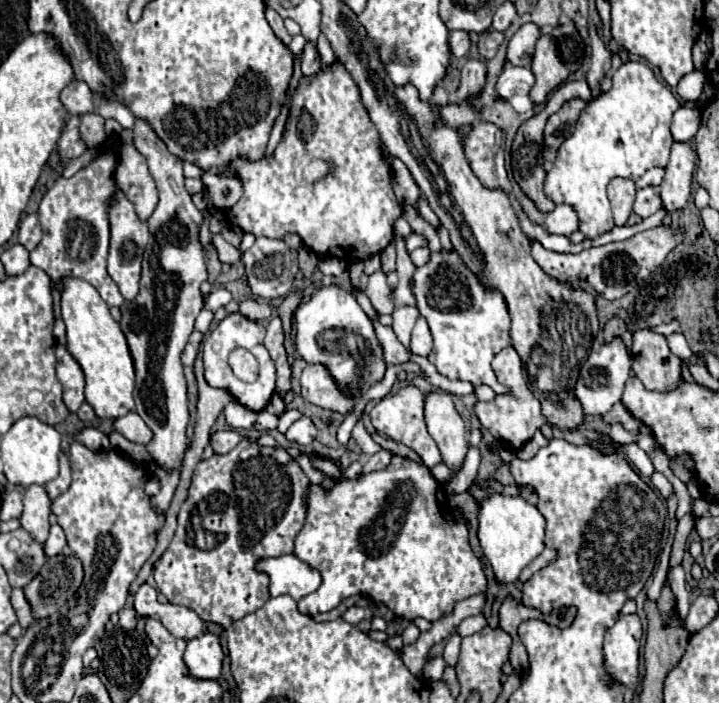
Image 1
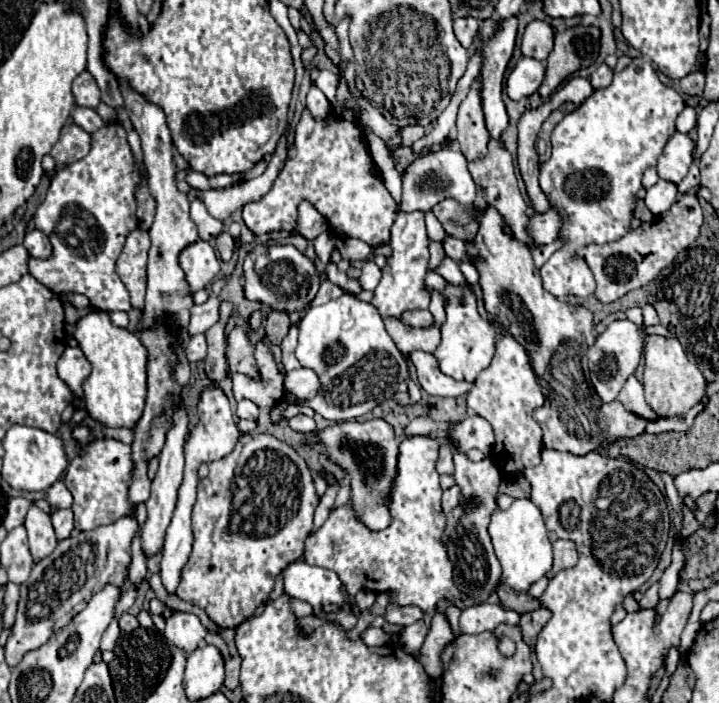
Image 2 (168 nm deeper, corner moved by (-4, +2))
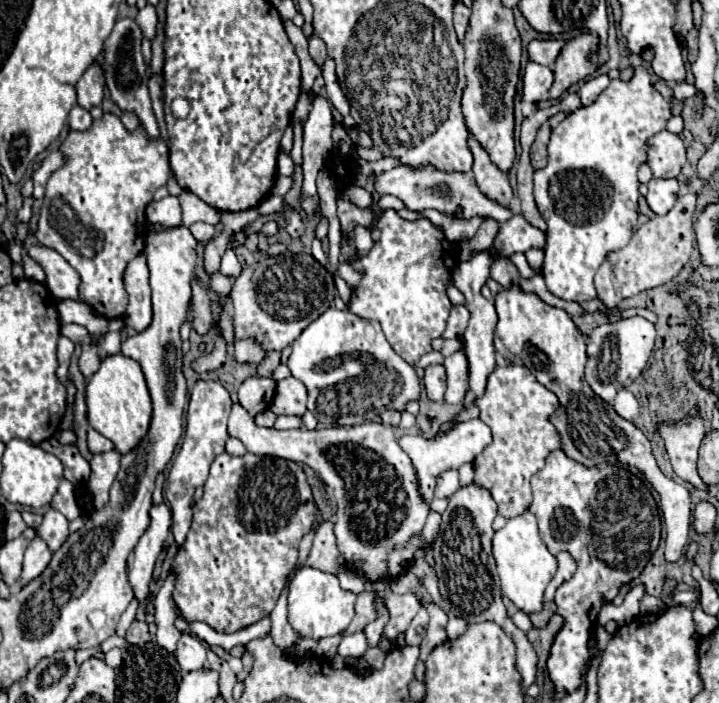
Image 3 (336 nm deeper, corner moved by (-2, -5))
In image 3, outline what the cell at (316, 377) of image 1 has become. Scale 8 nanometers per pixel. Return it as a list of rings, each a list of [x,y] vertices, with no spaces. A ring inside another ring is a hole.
[[[288,376],[276,384],[276,394],[270,404],[274,414],[302,416],[306,412],[306,388],[296,378]]]

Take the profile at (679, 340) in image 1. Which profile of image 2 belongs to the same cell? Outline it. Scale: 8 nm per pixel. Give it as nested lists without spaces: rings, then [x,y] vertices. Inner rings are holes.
[[[614,321],[608,325],[608,329],[596,339],[596,343],[588,349],[588,369],[590,369],[590,381],[598,393],[598,397],[604,403],[616,401],[624,381],[636,371],[640,357],[642,357],[642,337],[644,333],[654,333],[654,335],[666,335],[666,337],[676,337],[676,333],[672,333],[670,329],[656,325],[656,327],[646,327],[644,331],[638,331],[638,327],[632,321]]]

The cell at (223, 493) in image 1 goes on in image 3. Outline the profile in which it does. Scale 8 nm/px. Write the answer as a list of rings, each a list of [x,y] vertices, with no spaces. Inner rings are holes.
[[[224,452],[216,456],[204,484],[204,496],[194,506],[192,526],[170,566],[176,576],[172,596],[184,618],[206,622],[216,632],[226,634],[238,632],[266,618],[274,610],[282,586],[296,566],[298,544],[302,536],[312,530],[314,518],[316,506],[312,490],[296,462],[254,454],[238,458]]]

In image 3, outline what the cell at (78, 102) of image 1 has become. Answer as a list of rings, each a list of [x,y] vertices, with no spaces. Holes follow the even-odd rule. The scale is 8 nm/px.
[[[92,62],[88,66],[88,70],[82,74],[82,78],[76,84],[76,92],[78,92],[78,104],[82,108],[90,110],[92,106],[100,106],[104,92],[104,72],[100,64]]]

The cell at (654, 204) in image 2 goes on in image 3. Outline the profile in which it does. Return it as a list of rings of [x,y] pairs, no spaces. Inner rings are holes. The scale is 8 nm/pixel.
[[[652,178],[648,182],[648,204],[650,208],[656,212],[656,214],[666,214],[674,202],[676,202],[676,196],[678,196],[678,180],[676,178]]]

